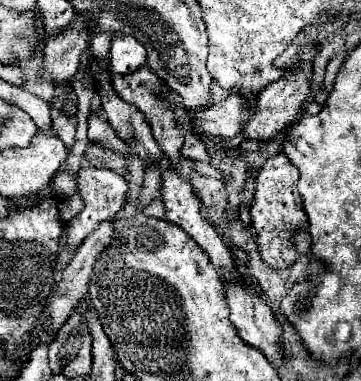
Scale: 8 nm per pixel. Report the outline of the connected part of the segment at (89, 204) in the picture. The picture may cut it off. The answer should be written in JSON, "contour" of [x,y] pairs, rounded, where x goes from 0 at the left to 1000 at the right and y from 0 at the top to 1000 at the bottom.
{"contour":[[[227,438],[216,449],[216,496],[222,496],[222,517],[233,528],[233,549],[199,570],[194,596],[188,596],[188,654],[172,654],[177,669],[166,669],[161,690],[177,706],[177,696],[188,696],[194,675],[205,669],[211,648],[283,585],[310,575],[355,528],[355,480],[338,459],[299,449],[299,444],[260,444],[260,438]]]}

